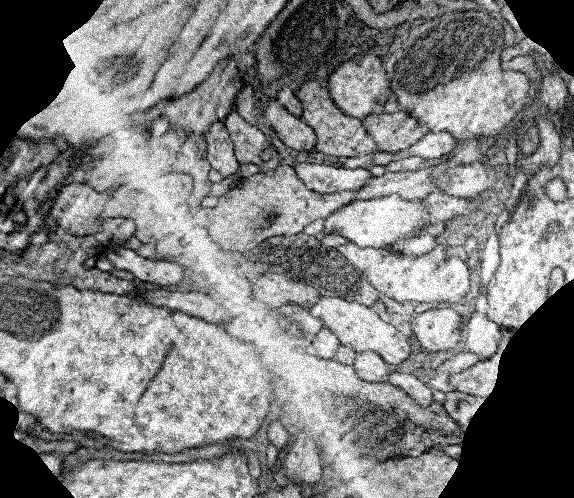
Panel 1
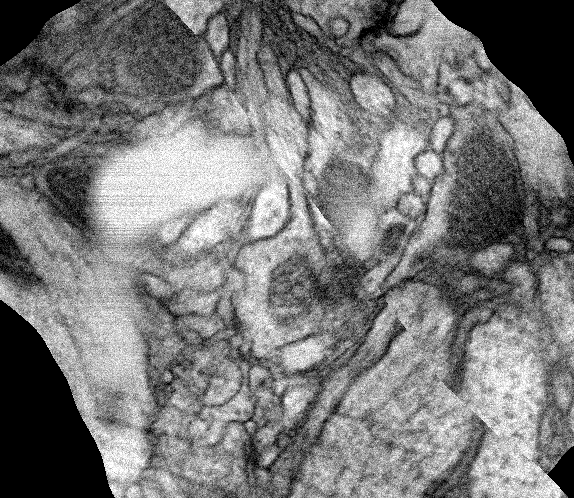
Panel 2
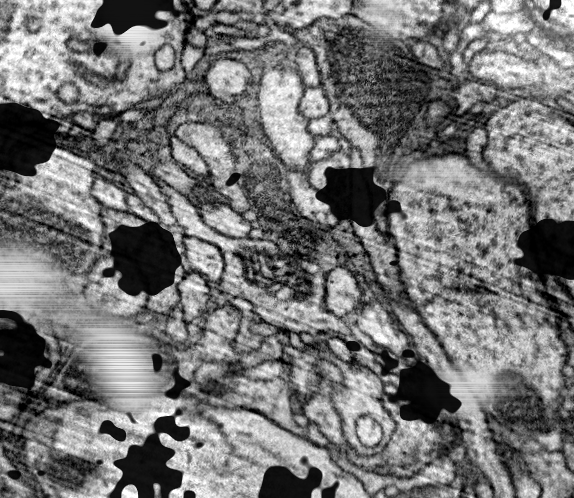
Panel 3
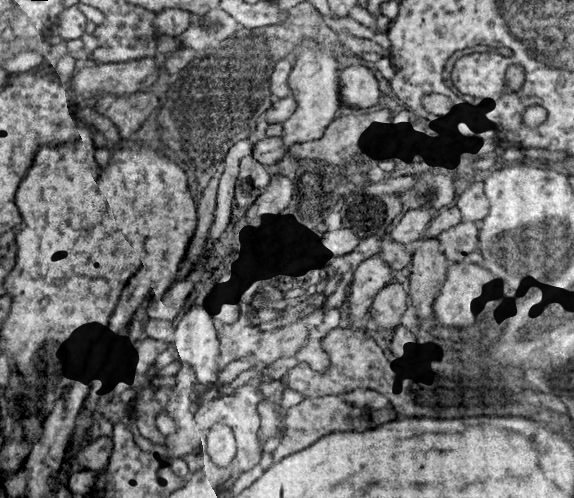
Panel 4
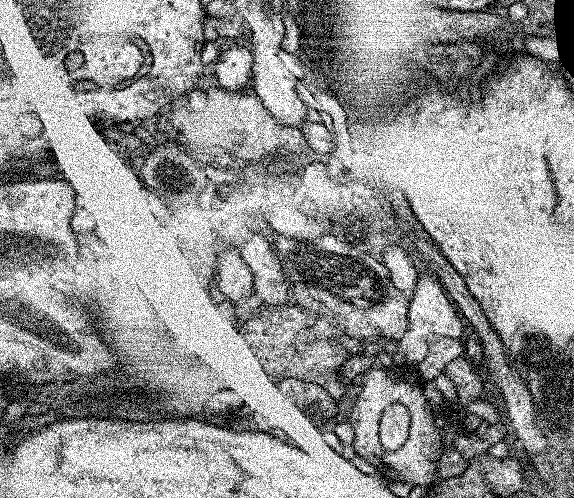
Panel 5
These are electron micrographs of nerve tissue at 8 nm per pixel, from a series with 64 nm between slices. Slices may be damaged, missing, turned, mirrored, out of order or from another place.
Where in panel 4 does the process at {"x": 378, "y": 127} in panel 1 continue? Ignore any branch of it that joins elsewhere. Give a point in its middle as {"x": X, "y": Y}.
{"x": 459, "y": 241}

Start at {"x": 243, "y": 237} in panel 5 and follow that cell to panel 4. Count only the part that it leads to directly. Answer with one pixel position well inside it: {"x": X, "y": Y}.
{"x": 393, "y": 257}

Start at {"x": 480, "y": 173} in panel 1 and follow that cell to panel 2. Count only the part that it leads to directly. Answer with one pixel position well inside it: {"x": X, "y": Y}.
{"x": 250, "y": 37}

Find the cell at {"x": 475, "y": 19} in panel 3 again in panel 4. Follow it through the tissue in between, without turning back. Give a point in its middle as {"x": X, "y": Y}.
{"x": 92, "y": 15}

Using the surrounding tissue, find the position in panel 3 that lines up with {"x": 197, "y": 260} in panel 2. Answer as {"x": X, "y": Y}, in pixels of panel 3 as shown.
{"x": 209, "y": 324}

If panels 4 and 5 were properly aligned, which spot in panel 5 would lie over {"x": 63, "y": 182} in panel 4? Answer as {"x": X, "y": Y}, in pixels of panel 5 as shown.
{"x": 512, "y": 179}

